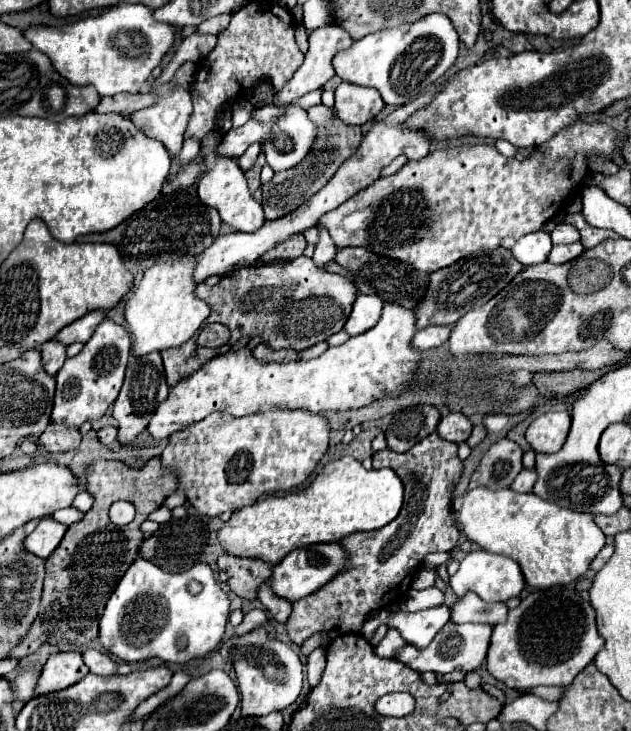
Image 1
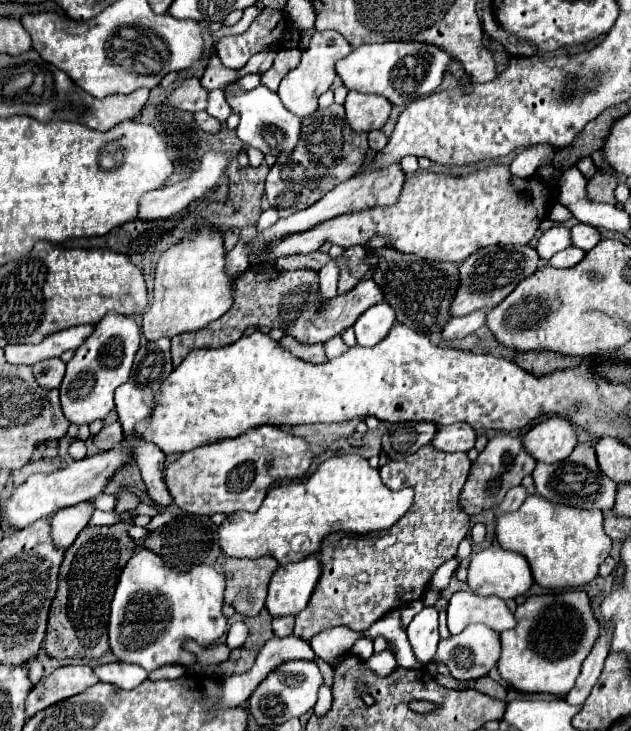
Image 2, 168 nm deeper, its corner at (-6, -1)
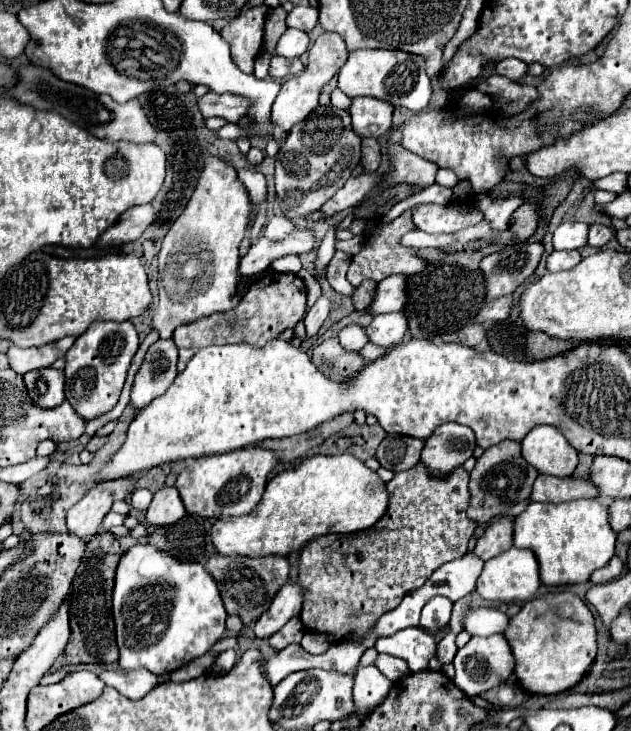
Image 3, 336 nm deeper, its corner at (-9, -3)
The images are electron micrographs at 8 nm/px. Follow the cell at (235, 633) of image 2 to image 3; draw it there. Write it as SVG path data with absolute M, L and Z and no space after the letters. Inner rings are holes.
M226 650L218 656L218 662L216 662L216 670L220 674L226 674L228 670L232 670L232 666L236 664L236 652L234 650Z

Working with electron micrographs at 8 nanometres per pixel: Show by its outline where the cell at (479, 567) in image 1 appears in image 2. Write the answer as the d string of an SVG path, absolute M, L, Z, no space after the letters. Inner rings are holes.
M491 544L489 548L473 554L469 562L467 584L471 586L473 592L481 596L497 596L497 598L507 600L507 598L517 598L525 594L533 584L533 576L531 576L531 568L525 556L511 550L503 550L499 544Z

